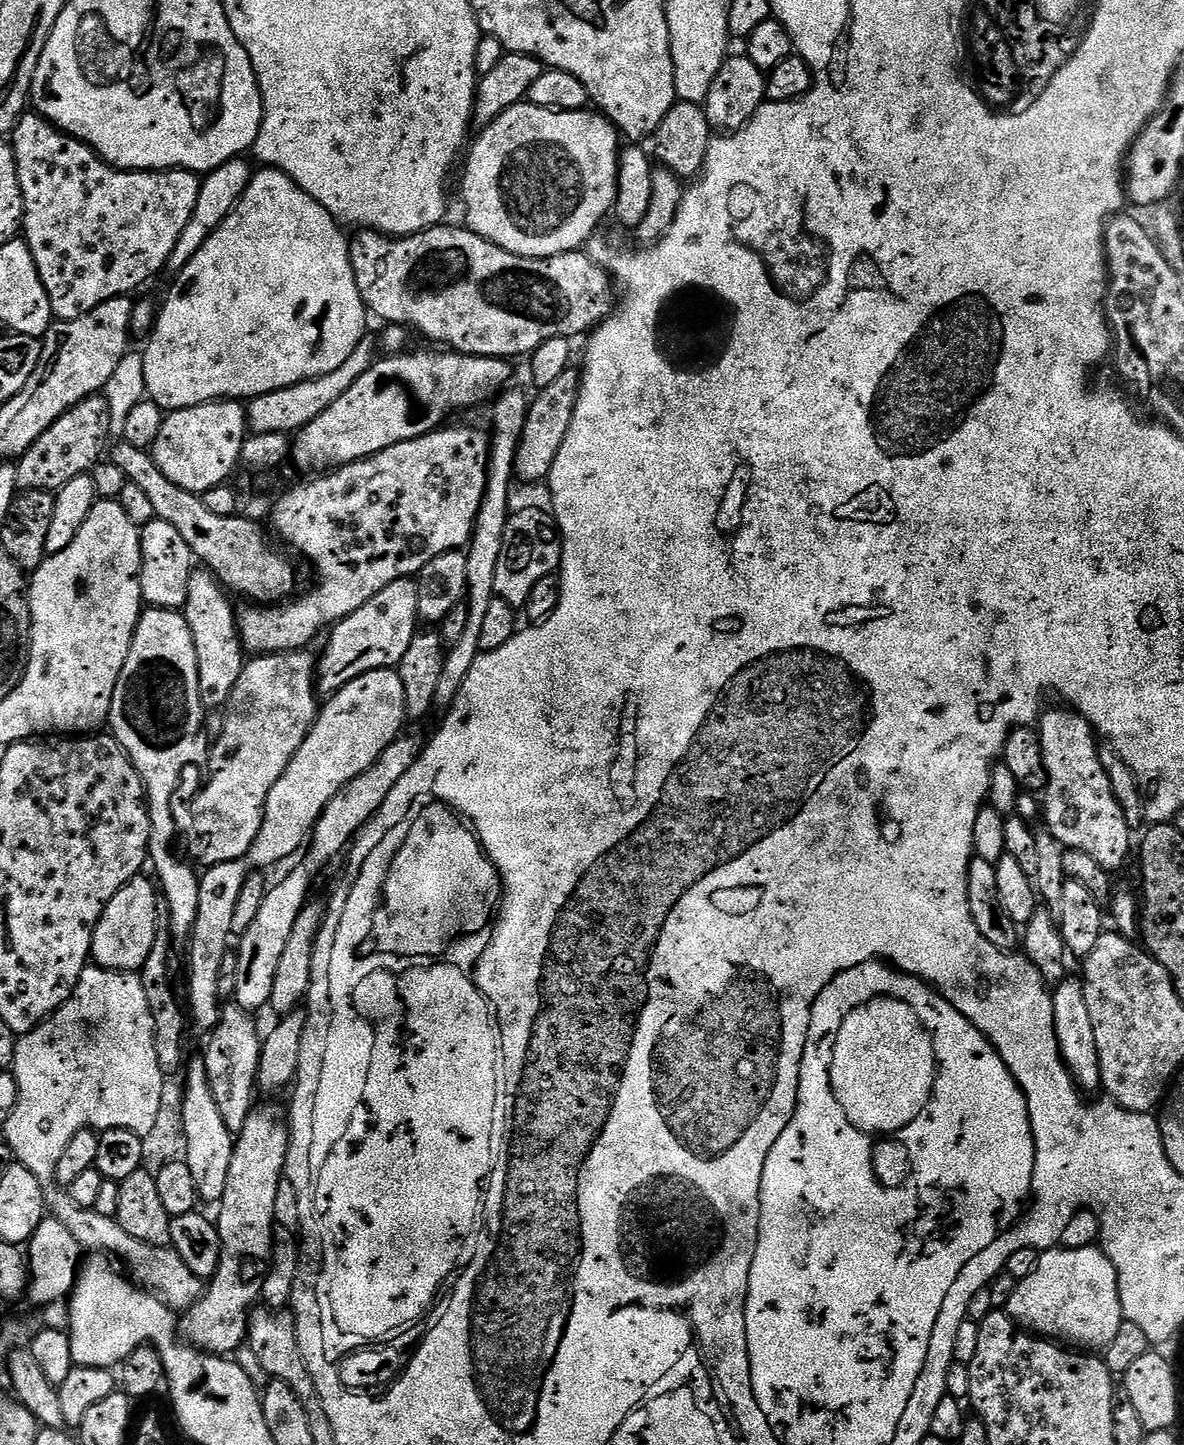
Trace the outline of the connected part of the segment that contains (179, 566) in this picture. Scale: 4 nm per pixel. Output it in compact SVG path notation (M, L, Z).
M155 519L140 529L140 595L145 605L183 609L193 571L194 557L190 546L186 546L186 538L182 538L170 522Z

